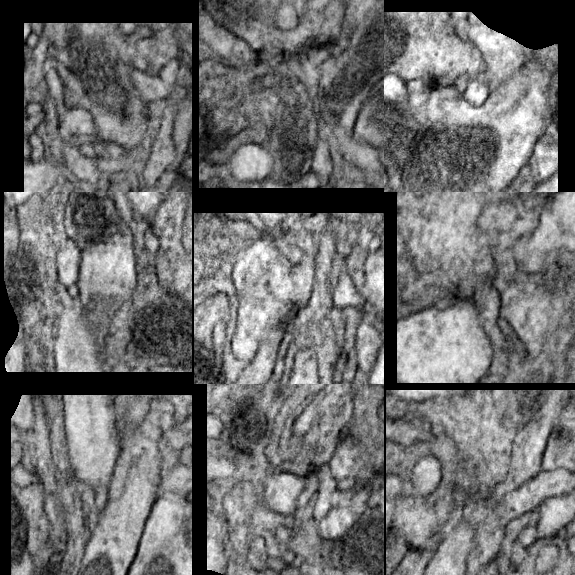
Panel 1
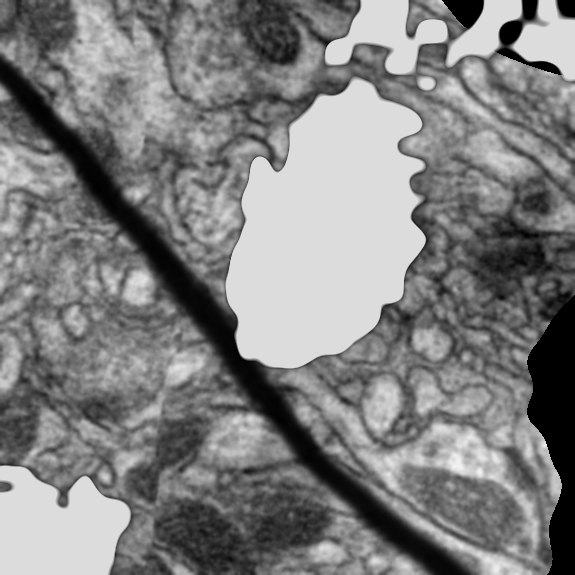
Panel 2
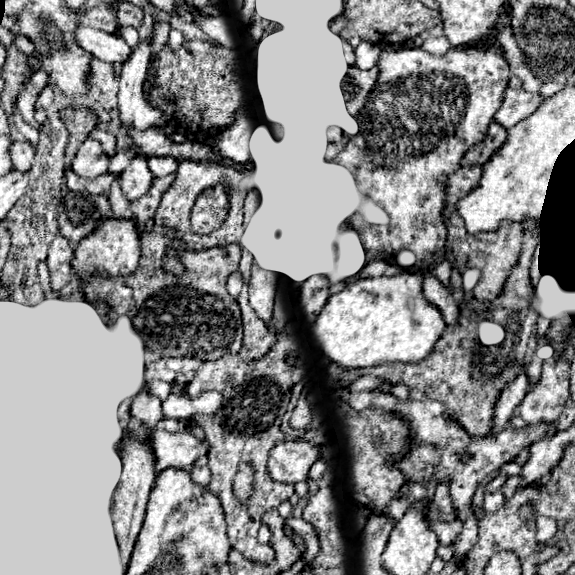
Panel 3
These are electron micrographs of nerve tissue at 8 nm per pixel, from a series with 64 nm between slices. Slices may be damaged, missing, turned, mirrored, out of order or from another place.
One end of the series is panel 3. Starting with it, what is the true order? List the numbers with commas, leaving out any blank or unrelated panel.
3, 1, 2

